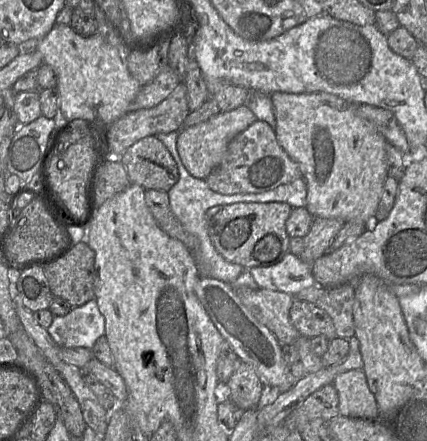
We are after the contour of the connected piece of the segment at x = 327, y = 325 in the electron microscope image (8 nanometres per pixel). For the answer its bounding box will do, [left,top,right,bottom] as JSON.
[290,299,338,340]

